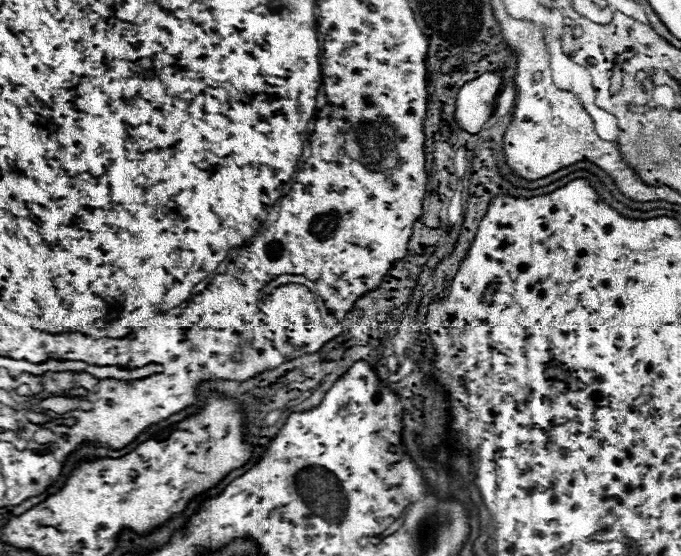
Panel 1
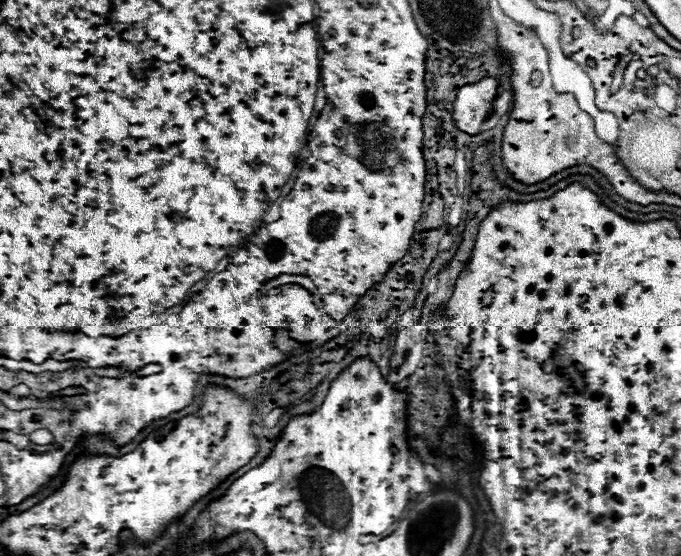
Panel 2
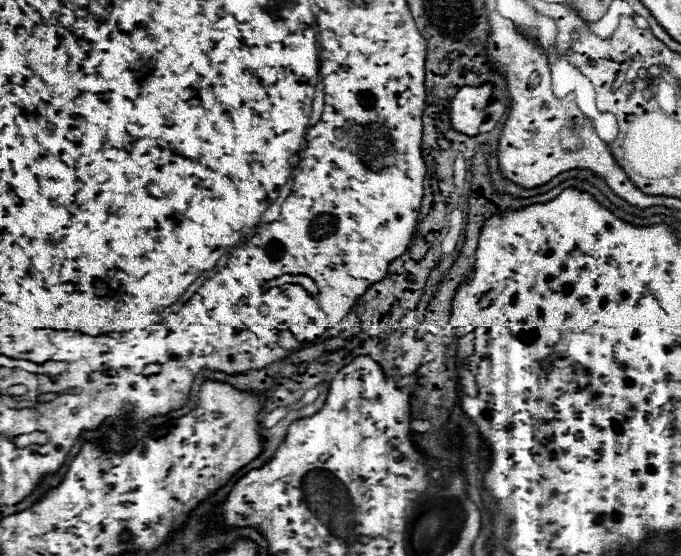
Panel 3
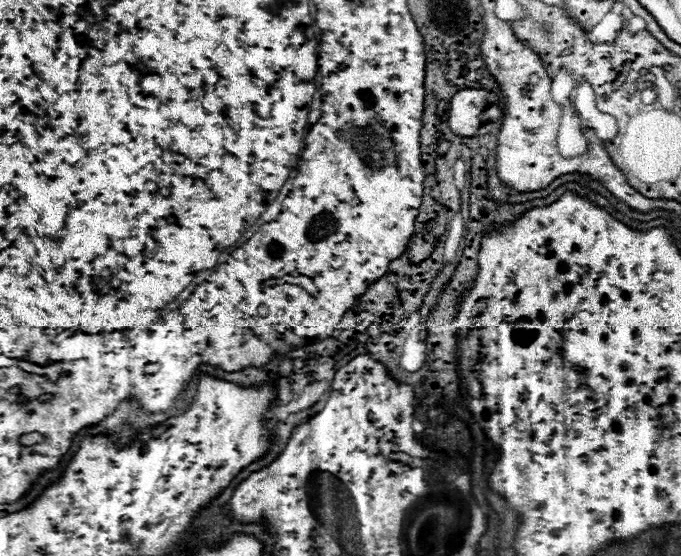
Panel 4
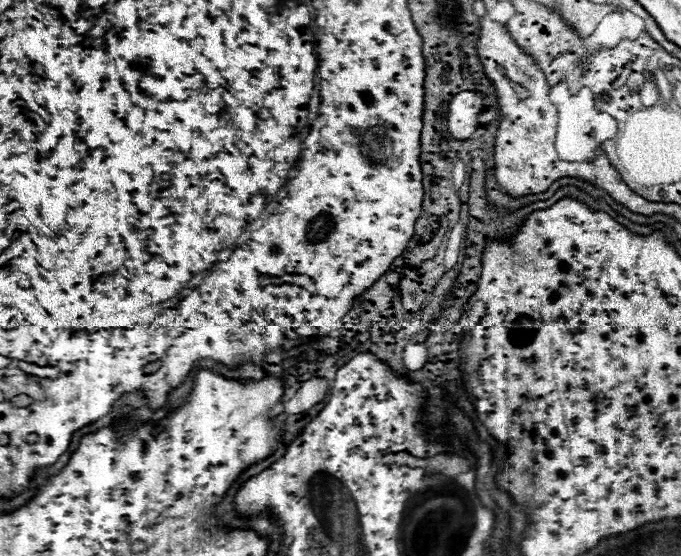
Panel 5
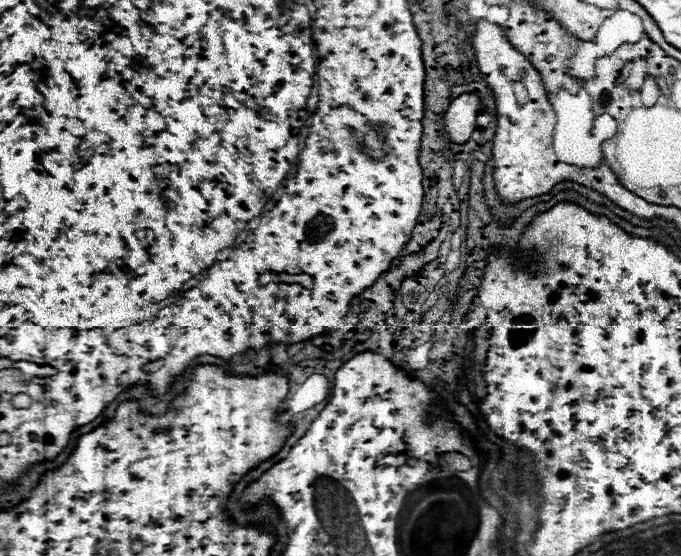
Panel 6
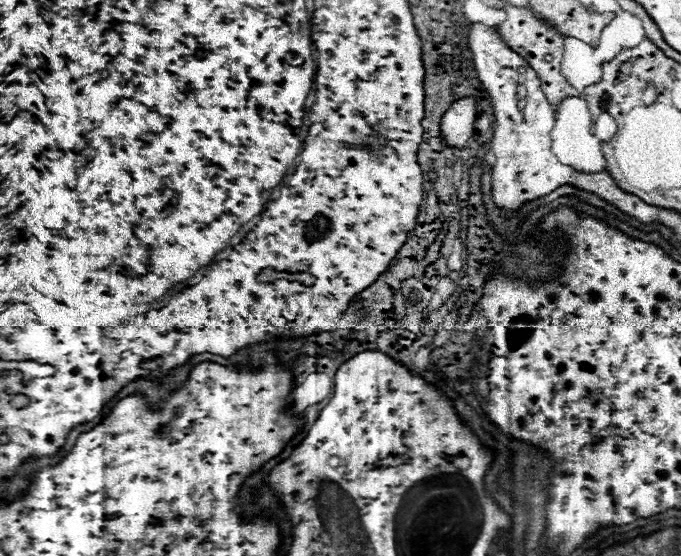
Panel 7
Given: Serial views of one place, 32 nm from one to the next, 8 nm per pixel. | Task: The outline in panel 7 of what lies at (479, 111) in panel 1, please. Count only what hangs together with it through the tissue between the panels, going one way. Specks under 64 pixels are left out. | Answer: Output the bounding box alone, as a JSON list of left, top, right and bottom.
[440,98,476,148]

